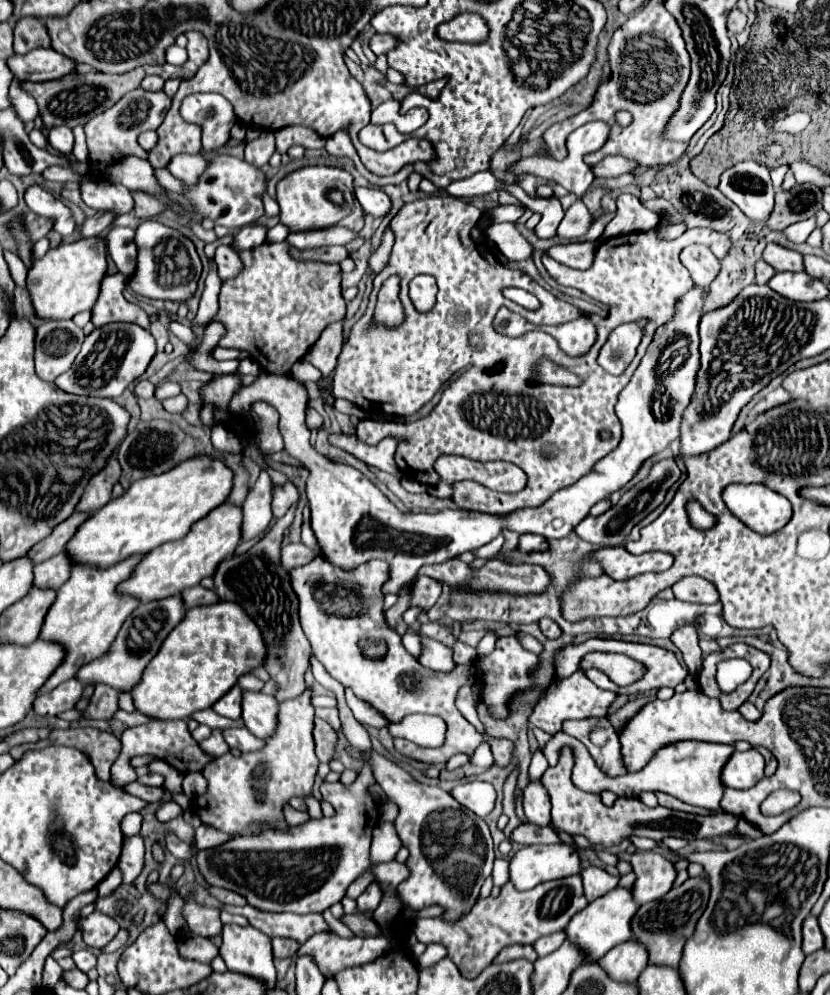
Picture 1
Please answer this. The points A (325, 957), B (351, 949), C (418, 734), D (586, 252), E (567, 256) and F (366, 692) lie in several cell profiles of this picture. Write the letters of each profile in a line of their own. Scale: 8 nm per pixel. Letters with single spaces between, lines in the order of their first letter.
A B
C
D E
F

